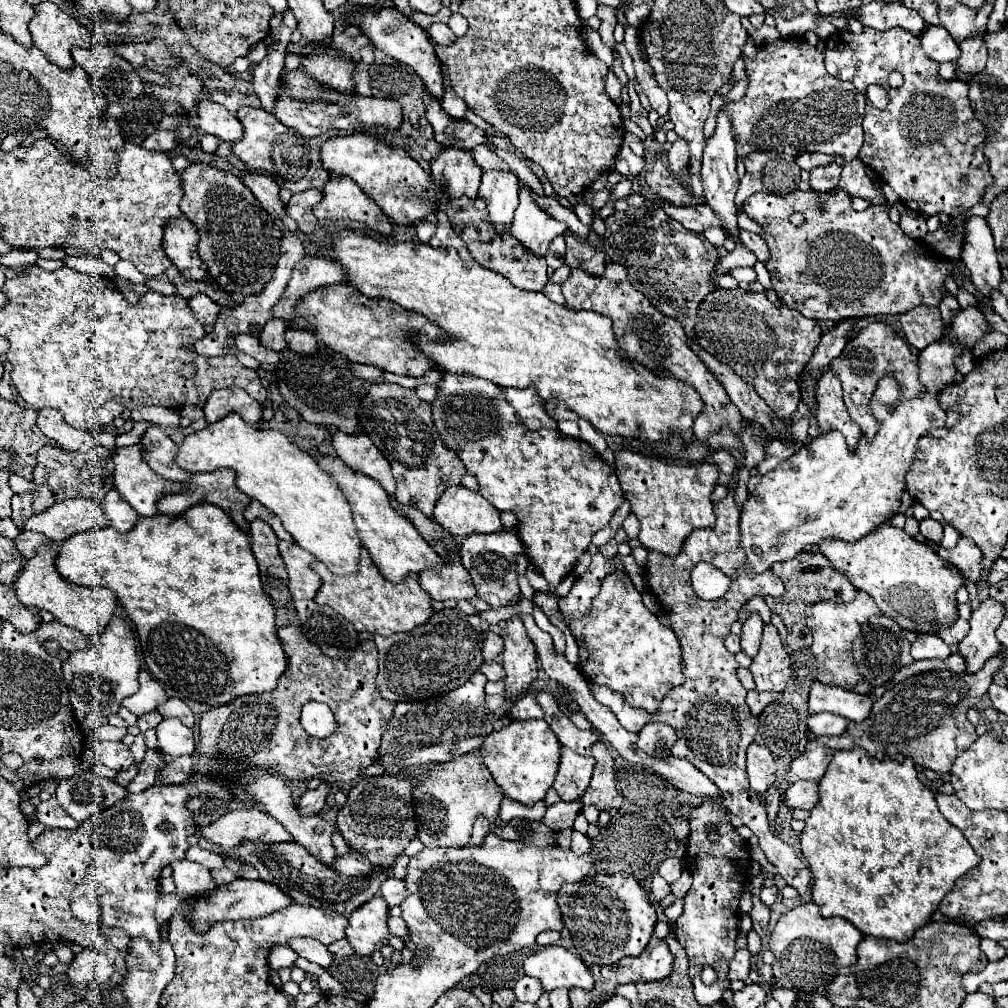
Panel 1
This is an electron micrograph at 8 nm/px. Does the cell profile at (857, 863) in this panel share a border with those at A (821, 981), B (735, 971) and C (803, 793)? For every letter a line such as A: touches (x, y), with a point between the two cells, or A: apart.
A: touches (838, 916)
B: apart
C: touches (818, 796)

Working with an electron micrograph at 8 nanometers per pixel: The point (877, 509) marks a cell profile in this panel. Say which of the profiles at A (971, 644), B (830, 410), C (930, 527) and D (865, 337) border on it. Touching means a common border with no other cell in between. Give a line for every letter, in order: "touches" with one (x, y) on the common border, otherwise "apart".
A: apart
B: touches (844, 438)
C: apart
D: touches (900, 397)

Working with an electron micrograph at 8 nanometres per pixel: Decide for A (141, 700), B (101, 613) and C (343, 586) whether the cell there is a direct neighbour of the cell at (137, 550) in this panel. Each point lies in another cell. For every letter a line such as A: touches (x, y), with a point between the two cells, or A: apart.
A: touches (153, 676)
B: touches (81, 584)
C: apart

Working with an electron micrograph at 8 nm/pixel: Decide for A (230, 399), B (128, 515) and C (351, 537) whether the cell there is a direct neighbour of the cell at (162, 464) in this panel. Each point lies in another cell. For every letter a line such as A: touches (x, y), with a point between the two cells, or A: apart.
A: apart
B: apart
C: touches (179, 464)

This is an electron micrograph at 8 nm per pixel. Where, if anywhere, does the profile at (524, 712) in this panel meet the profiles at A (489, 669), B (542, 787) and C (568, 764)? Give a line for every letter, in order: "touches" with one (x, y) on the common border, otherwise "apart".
A: apart
B: touches (528, 718)
C: apart

